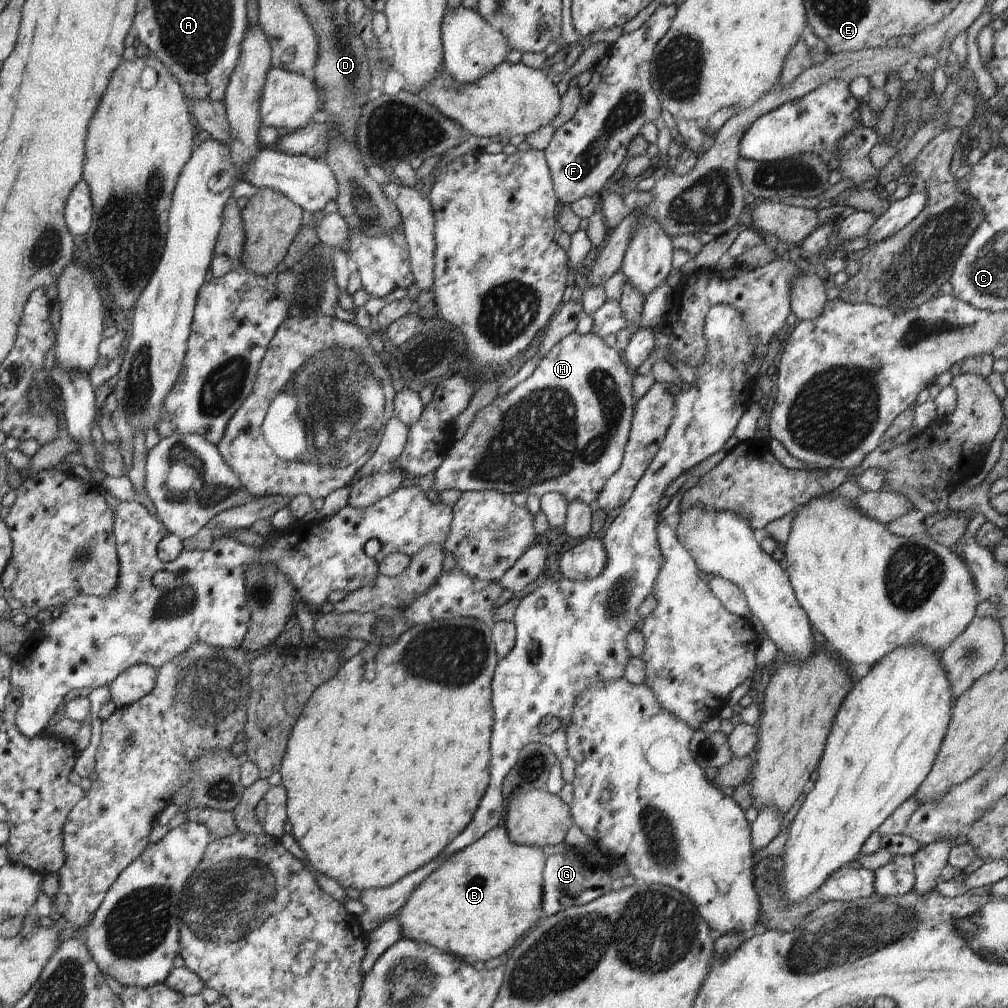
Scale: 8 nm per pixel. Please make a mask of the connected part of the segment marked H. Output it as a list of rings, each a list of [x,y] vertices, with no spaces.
[[[574,331],[566,336],[552,347],[552,350],[544,355],[535,368],[533,374],[519,383],[515,388],[510,390],[504,396],[497,396],[492,404],[480,410],[476,414],[472,424],[468,430],[460,438],[454,440],[453,445],[446,451],[444,460],[434,472],[434,484],[431,488],[434,492],[442,492],[442,490],[453,489],[464,491],[485,491],[495,490],[501,493],[512,494],[513,492],[526,492],[541,497],[549,492],[559,492],[564,496],[567,502],[572,502],[580,499],[584,504],[589,505],[592,500],[596,500],[600,491],[604,488],[608,478],[612,476],[622,464],[623,454],[626,443],[628,442],[629,432],[631,429],[631,420],[633,410],[636,403],[636,398],[633,396],[633,375],[630,373],[628,364],[622,362],[622,356],[618,353],[615,347],[607,346],[604,339],[592,332],[587,334],[579,334]]]

